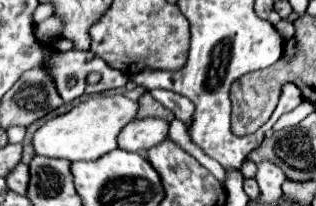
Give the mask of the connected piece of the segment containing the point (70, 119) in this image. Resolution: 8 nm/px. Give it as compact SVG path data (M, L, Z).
M90 94L82 98L70 112L60 114L40 126L32 138L34 152L48 158L64 160L96 160L116 148L118 132L136 116L138 102L122 94Z

